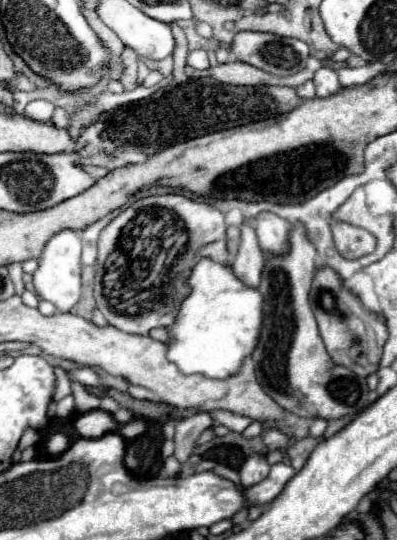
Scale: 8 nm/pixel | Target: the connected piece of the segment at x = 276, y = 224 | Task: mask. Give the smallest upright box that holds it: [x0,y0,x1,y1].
[256,212,288,254]

